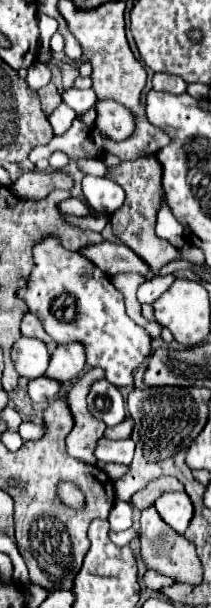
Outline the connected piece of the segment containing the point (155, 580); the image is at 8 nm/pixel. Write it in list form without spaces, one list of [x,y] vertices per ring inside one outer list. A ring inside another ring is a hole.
[[[150,570],[150,572],[146,574],[146,578],[144,578],[144,582],[146,582],[146,586],[148,588],[152,588],[152,590],[156,590],[156,588],[164,588],[164,586],[172,586],[172,584],[174,584],[176,580],[174,580],[174,578],[170,578],[170,576],[158,574],[158,572],[154,572],[154,570]]]

